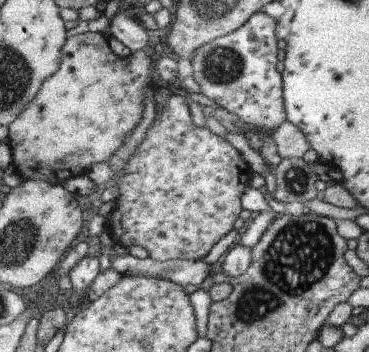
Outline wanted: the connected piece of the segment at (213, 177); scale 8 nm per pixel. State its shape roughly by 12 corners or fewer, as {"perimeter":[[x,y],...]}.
{"perimeter":[[171,95],[104,228],[161,262],[240,222],[251,166]]}

